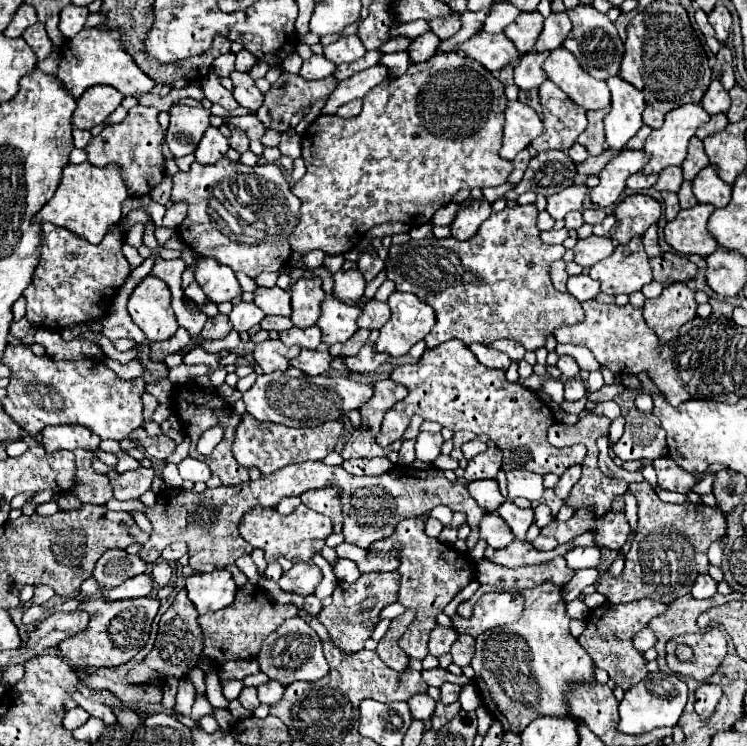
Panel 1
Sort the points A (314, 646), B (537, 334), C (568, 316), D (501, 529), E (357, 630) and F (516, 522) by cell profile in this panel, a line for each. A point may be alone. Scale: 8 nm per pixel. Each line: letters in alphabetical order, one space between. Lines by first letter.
A
B C
D
E
F

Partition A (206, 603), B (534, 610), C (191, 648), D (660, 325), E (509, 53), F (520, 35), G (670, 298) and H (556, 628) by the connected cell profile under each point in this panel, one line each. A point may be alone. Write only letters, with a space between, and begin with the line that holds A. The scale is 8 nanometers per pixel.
A
B H
C
D G
E
F

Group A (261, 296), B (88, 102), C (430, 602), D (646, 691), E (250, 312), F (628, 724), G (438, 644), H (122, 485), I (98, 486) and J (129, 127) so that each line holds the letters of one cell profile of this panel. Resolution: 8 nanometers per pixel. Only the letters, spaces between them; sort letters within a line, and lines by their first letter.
A
B
C
D F
E
G
H
I
J

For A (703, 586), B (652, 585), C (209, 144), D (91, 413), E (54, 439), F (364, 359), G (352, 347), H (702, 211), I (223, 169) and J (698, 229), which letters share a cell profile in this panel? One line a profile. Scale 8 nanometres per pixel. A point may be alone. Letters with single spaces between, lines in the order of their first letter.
A
B
C
D
E
F
G
H J
I

